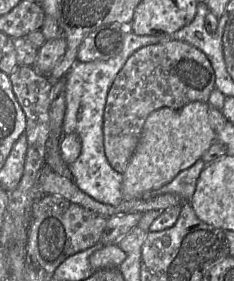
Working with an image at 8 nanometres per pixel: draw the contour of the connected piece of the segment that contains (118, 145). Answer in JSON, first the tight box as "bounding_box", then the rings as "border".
{"bounding_box":[103,40,215,174],"border":[[[178,40],[144,46],[135,51],[117,74],[107,95],[103,133],[105,155],[114,170],[123,174],[136,150],[147,117],[154,111],[168,107],[180,109],[194,102],[208,102],[215,88],[215,73],[207,56],[195,46]]]}

